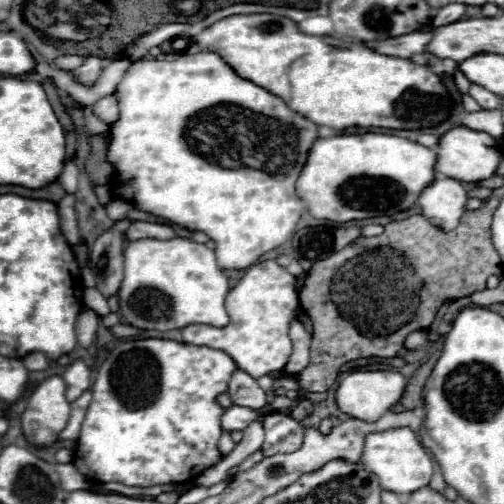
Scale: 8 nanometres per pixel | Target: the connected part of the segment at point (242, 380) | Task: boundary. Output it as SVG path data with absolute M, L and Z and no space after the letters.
M244 370L234 372L234 376L230 380L228 394L230 394L232 402L238 404L238 406L248 406L248 408L254 408L254 410L262 410L262 408L268 406L268 394Z

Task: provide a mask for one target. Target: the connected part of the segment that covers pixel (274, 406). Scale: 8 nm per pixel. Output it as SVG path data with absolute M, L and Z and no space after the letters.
M275 396L271 402L271 411L285 412L290 410L294 406L295 402L289 399L287 396Z

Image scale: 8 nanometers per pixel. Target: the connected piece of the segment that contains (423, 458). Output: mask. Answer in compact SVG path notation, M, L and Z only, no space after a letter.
M394 428L380 434L368 434L362 464L368 472L374 472L384 490L396 494L412 494L430 484L434 474L434 464L430 452L420 444L418 434L410 428Z

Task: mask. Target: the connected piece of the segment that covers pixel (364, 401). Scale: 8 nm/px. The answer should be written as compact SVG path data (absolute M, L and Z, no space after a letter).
M354 370L338 384L336 402L342 412L364 422L376 422L382 414L386 414L386 410L392 410L392 406L400 402L404 388L406 378L397 370Z

